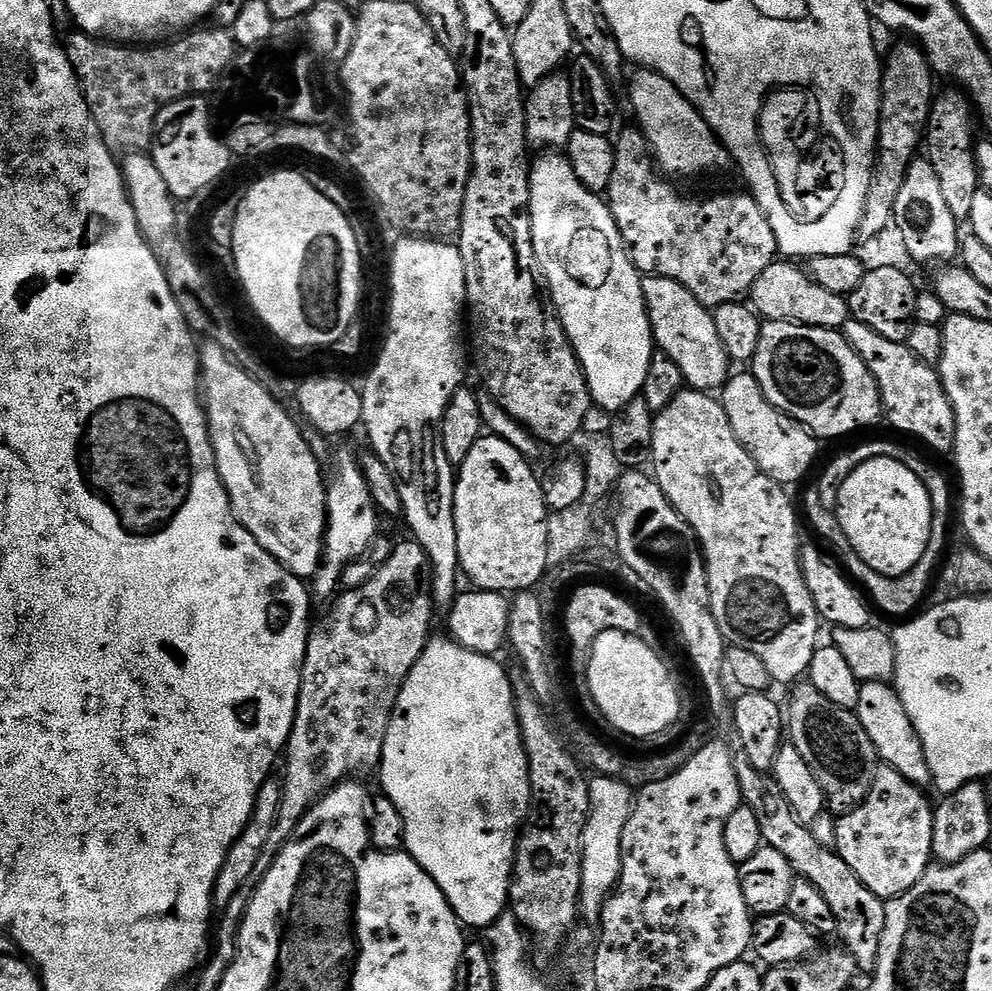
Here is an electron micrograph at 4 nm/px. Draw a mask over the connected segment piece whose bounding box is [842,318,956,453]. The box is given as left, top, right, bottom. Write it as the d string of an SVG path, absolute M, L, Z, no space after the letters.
M849 318L842 331L848 345L866 362L880 387L880 403L886 420L898 431L925 440L934 451L951 453L956 447L956 415L939 371L918 359L907 343L890 342L890 338L882 338L882 334L862 322Z

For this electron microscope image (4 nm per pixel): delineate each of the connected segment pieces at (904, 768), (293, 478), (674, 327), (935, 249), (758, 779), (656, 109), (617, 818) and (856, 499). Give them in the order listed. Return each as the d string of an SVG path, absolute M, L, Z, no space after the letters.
M882 680L861 683L854 711L862 722L862 730L870 734L870 742L874 742L877 757L887 767L898 770L902 778L914 785L925 786L924 784L933 783L920 736L914 730L914 722L910 722L910 714L906 714L906 706L902 706L902 698L891 683Z
M208 342L199 349L200 353L200 370L202 373L202 403L204 413L208 415L208 433L212 439L214 446L214 454L216 455L216 465L218 466L218 474L222 478L222 482L226 486L226 494L230 498L230 506L232 512L236 515L236 521L246 530L250 530L250 534L254 534L254 538L264 547L264 549L276 559L283 568L290 570L290 574L301 578L311 578L315 576L316 571L320 568L320 561L324 559L324 532L328 529L328 489L326 487L326 476L323 476L322 466L314 458L314 454L310 454L310 446L306 446L306 438L302 438L300 433L301 425L295 424L288 417L288 408L283 404L279 404L276 399L263 388L257 380L248 372L245 372L235 359L217 344Z
M644 276L642 294L652 323L655 347L678 362L678 370L682 370L685 385L706 393L723 389L724 381L730 375L730 361L722 346L722 338L718 338L718 326L714 326L712 312L704 308L702 302L698 302L698 298L686 290L686 286L670 278Z
M927 158L912 161L902 190L898 190L892 214L894 228L900 231L900 240L904 243L905 250L918 263L935 265L937 262L952 262L957 259L962 243L961 225L954 214L950 214L950 206L946 206L946 198L942 195L942 182L938 182L938 174L934 174L934 166Z
M744 755L735 757L738 786L740 787L741 801L754 810L758 818L758 826L762 826L762 838L767 847L778 850L786 862L790 862L796 876L804 876L811 884L818 886L822 898L834 910L836 932L841 936L843 947L846 949L857 969L861 973L871 974L876 970L878 962L878 946L882 938L882 930L886 926L885 901L875 896L870 889L860 881L858 874L846 866L846 862L831 847L820 844L820 840L811 831L797 820L796 815L788 806L788 800L780 784L769 773L760 772Z
M650 68L635 69L630 82L630 102L638 118L637 125L648 138L659 167L669 177L696 176L730 164L730 153L716 138L699 109L660 72Z
M593 775L588 781L590 812L584 827L584 861L580 883L580 906L585 917L599 921L600 909L612 895L612 889L620 881L622 862L622 830L632 813L633 789L621 780L609 776Z
M885 454L875 456L870 462L862 462L846 482L842 482L842 490L838 494L838 502L835 506L835 514L850 546L878 574L883 576L901 576L906 574L926 554L926 546L930 542L930 530L932 529L932 503L926 486L902 461L895 455Z

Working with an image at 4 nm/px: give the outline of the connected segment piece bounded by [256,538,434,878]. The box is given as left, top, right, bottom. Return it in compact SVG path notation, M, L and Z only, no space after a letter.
M411 538L405 540L405 544L397 543L393 547L390 558L386 558L383 566L365 584L341 591L324 620L324 628L317 632L315 629L308 637L296 717L286 745L288 765L282 775L282 806L274 834L270 834L266 850L262 850L262 858L258 858L257 877L261 878L270 870L272 861L292 839L292 831L300 825L300 819L320 797L349 778L360 778L363 772L375 773L380 767L386 730L390 726L400 688L414 662L418 662L433 631L432 563L420 544Z

